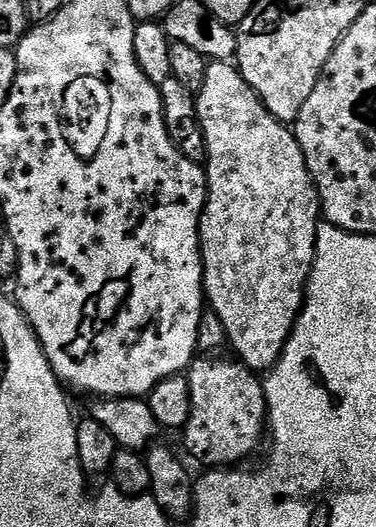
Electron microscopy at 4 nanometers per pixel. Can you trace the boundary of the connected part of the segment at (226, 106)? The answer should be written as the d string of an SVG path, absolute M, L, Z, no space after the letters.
M210 62L206 67L204 84L196 91L198 99L198 119L204 132L206 141L206 157L204 169L206 172L206 207L202 209L202 223L198 226L198 241L202 248L202 285L204 298L209 309L220 316L226 329L226 340L229 349L234 349L237 361L242 362L249 370L255 372L269 372L278 365L280 356L286 347L290 333L298 322L298 315L302 312L302 304L306 301L306 282L310 279L310 269L316 254L316 240L320 225L320 207L318 205L318 190L314 187L312 176L306 167L304 152L296 140L293 129L287 123L278 122L264 108L264 104L256 96L256 92L244 80L237 65L229 62Z

